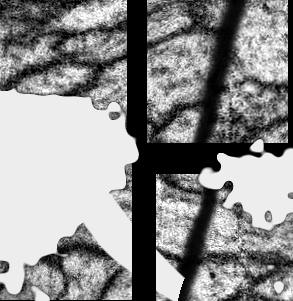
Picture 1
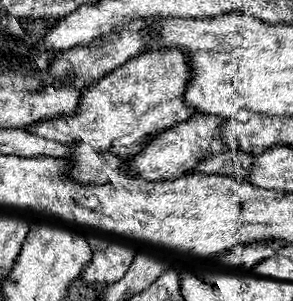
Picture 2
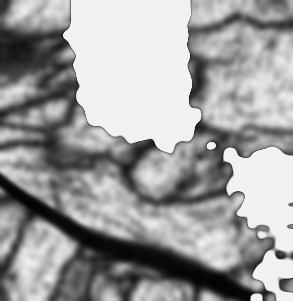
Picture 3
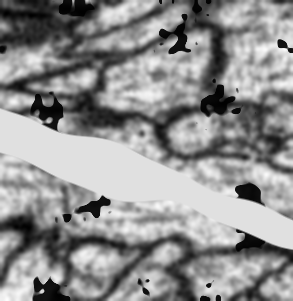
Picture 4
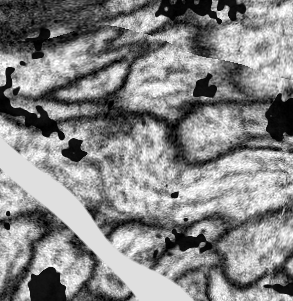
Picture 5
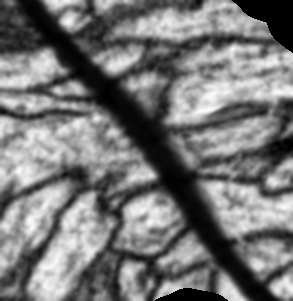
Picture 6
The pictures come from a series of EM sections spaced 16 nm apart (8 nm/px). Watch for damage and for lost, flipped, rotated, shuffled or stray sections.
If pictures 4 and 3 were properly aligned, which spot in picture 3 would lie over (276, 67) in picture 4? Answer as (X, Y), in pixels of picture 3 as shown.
(257, 106)

